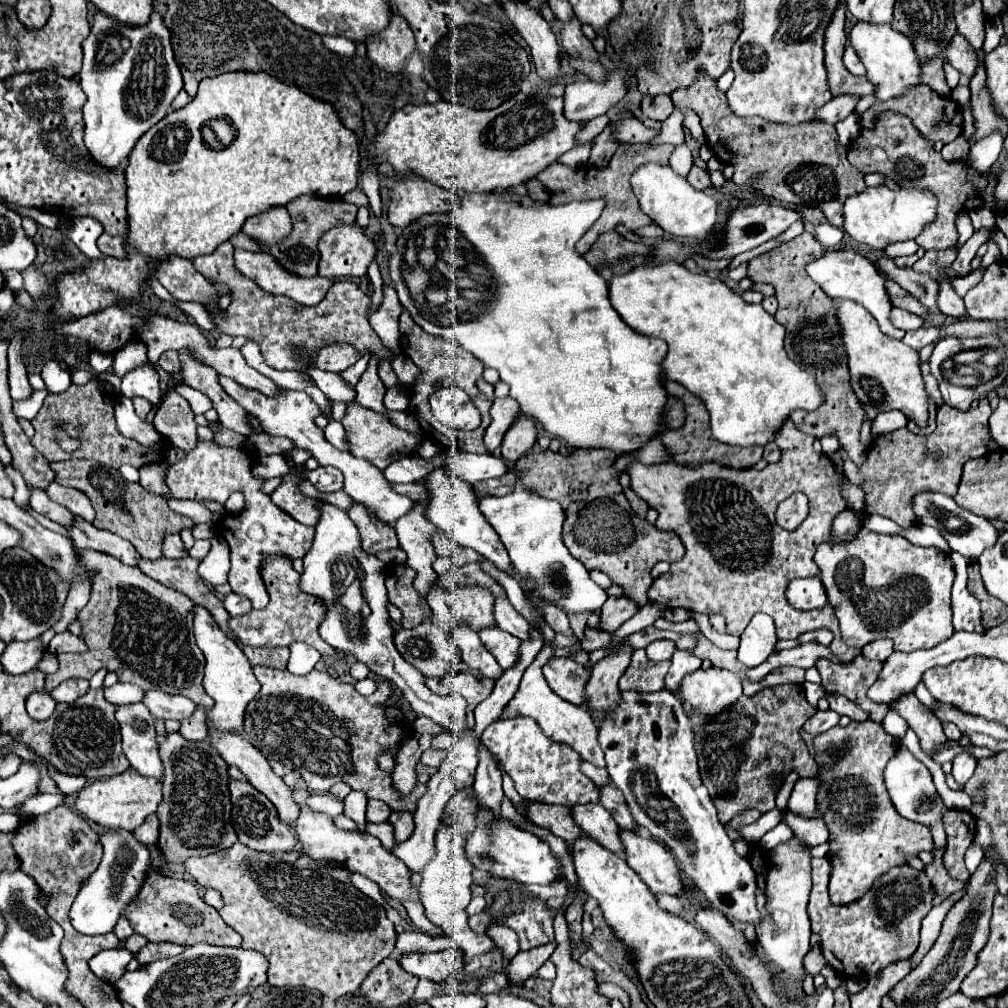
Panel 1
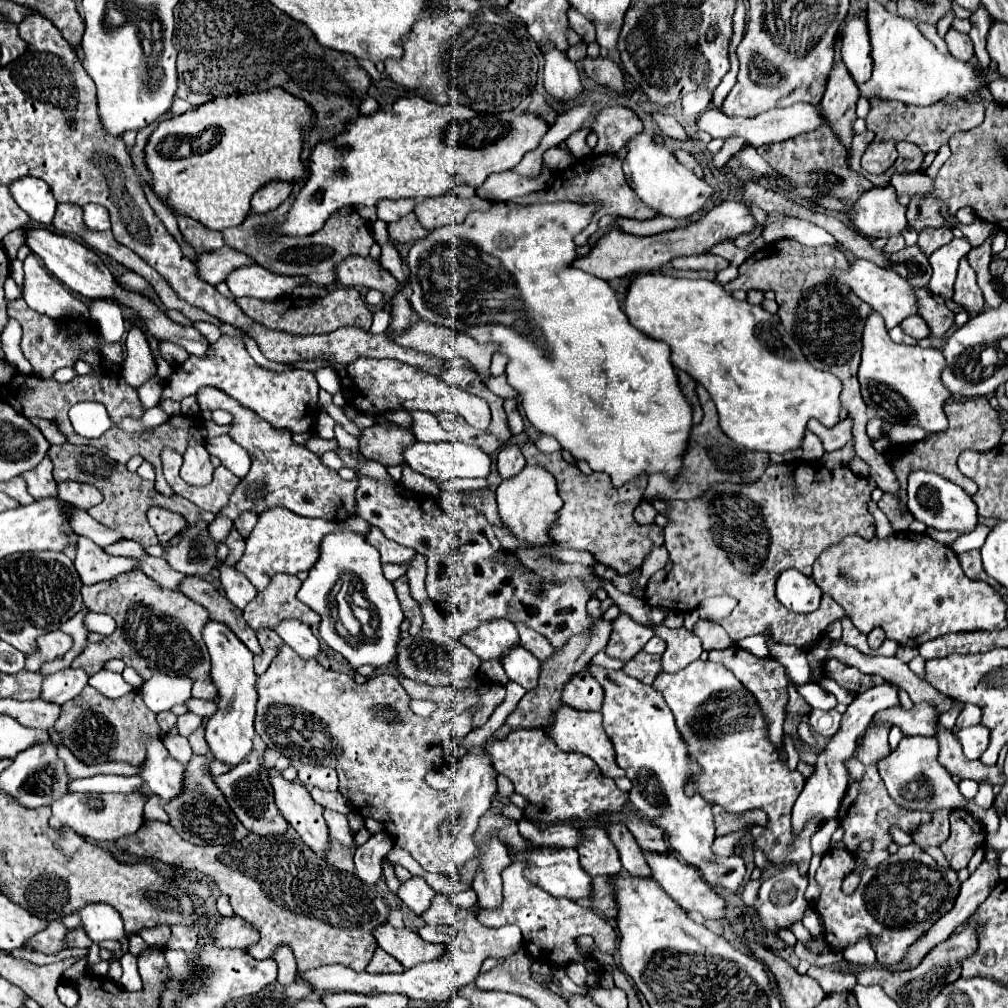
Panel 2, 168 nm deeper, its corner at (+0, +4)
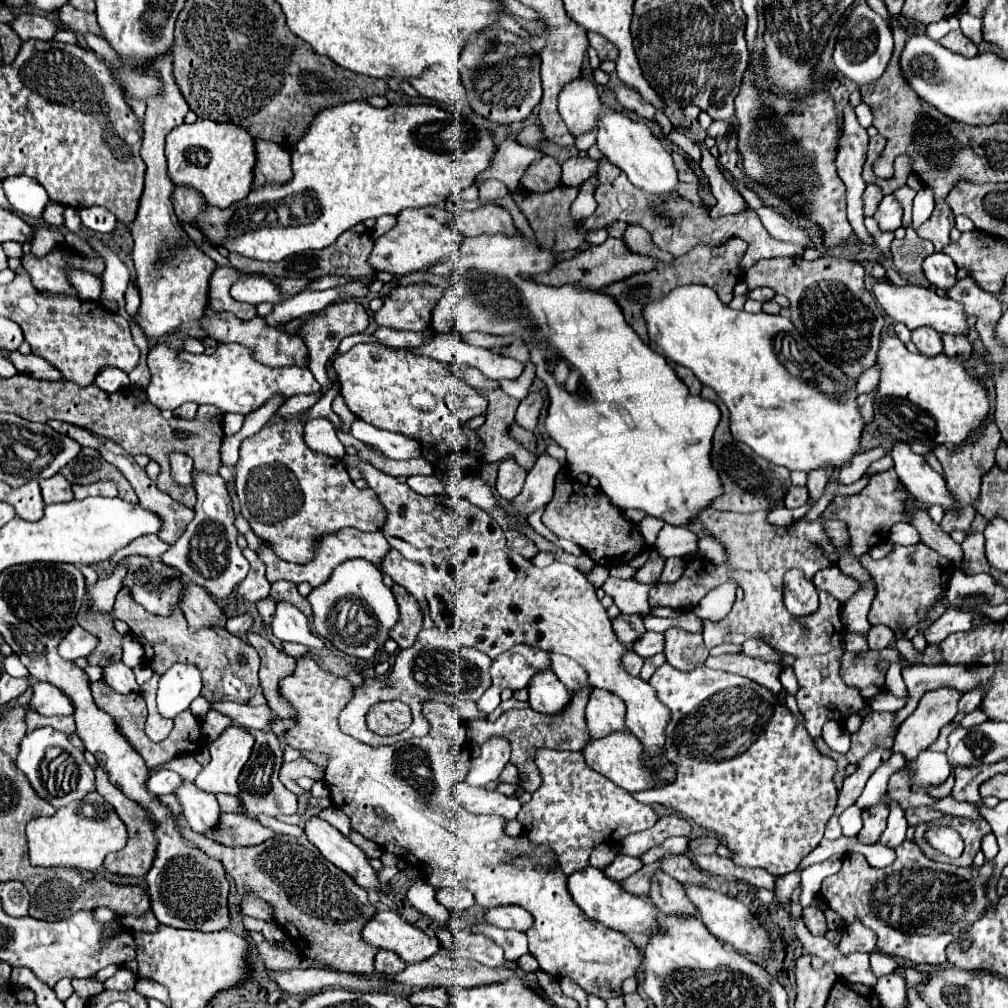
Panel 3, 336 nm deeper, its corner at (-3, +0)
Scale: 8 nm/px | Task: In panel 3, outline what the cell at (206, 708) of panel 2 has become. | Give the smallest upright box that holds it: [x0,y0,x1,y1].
[212,701,276,729]

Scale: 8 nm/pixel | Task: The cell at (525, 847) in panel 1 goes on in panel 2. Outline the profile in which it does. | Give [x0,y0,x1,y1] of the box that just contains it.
[525,847,591,901]

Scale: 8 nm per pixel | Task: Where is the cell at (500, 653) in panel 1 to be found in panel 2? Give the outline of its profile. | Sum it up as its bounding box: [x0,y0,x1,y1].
[501,645,539,691]

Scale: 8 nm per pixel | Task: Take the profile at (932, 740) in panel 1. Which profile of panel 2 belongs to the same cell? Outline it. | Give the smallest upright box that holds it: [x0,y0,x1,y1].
[935,725,1005,785]

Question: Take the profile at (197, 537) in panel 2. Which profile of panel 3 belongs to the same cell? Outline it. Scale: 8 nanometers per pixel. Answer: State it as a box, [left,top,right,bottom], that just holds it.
[162,473,248,597]

